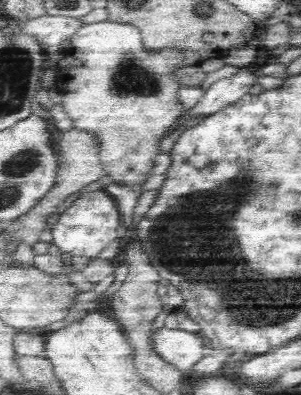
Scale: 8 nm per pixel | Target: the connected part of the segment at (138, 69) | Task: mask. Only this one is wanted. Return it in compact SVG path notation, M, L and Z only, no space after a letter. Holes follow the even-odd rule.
M106 19L104 22L80 25L68 40L65 63L57 66L55 87L63 94L60 105L72 124L80 131L90 131L100 141L100 160L106 176L116 185L126 185L141 190L141 184L150 176L154 158L158 155L160 141L181 117L183 110L177 99L177 90L182 87L171 74L180 67L178 58L183 53L177 48L166 48L158 54L146 56L140 32L131 24L122 24ZM78 57L80 66L73 66L69 58Z

